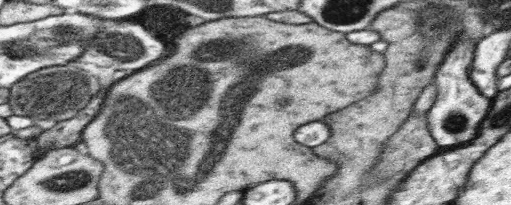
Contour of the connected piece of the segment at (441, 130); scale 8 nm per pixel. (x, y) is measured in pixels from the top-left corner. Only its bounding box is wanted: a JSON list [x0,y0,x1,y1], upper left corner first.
[426,40,493,151]

